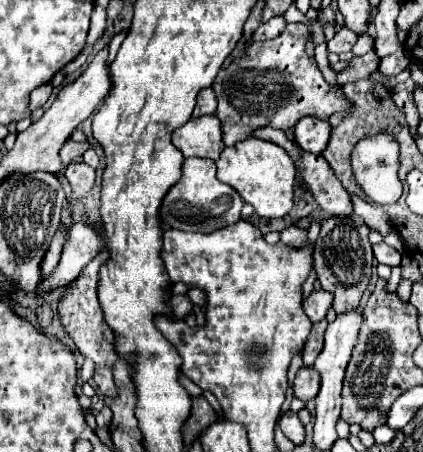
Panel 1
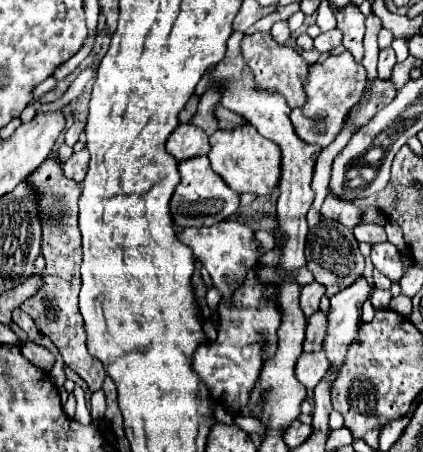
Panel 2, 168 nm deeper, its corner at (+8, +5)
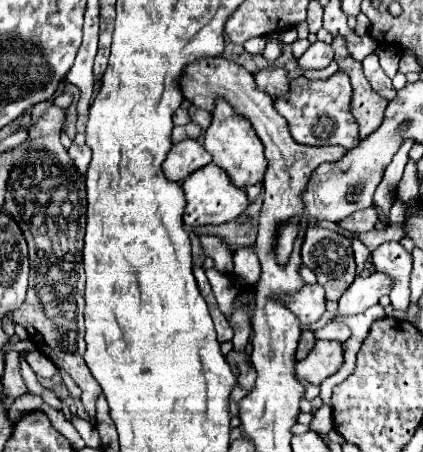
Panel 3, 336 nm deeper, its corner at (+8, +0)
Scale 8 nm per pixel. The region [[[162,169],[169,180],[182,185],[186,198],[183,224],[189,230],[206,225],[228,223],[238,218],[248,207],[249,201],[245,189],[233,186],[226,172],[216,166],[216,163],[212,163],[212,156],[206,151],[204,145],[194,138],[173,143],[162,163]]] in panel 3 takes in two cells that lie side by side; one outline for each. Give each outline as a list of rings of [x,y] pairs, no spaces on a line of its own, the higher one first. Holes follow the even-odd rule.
[[[194,138],[173,143],[162,169],[169,180],[182,183],[192,172],[212,163],[212,156],[204,145]]]
[[[216,163],[205,164],[192,172],[181,183],[185,193],[186,207],[183,212],[183,224],[189,230],[206,225],[222,225],[240,216],[248,207],[249,201],[245,189],[233,186],[230,177]]]

